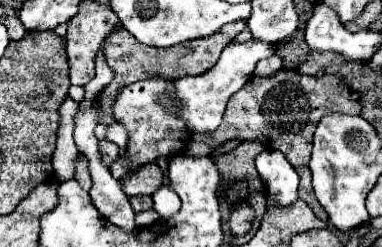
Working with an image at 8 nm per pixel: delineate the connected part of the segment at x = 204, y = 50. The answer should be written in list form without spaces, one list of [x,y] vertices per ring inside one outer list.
[[[236,21],[230,25],[230,33],[226,31],[218,31],[216,35],[204,37],[204,39],[194,39],[188,43],[180,43],[176,47],[168,47],[168,49],[156,49],[156,47],[144,47],[142,43],[138,43],[136,39],[132,39],[132,35],[128,35],[128,31],[118,29],[114,31],[106,43],[104,43],[104,51],[106,51],[106,61],[112,67],[112,71],[116,73],[112,83],[108,83],[108,87],[104,87],[104,91],[100,93],[100,123],[110,125],[114,123],[112,117],[112,103],[116,101],[116,95],[122,87],[136,83],[140,79],[148,79],[148,77],[166,77],[166,79],[180,79],[186,75],[202,75],[204,71],[208,71],[210,67],[216,65],[222,49],[246,27],[246,21]]]

